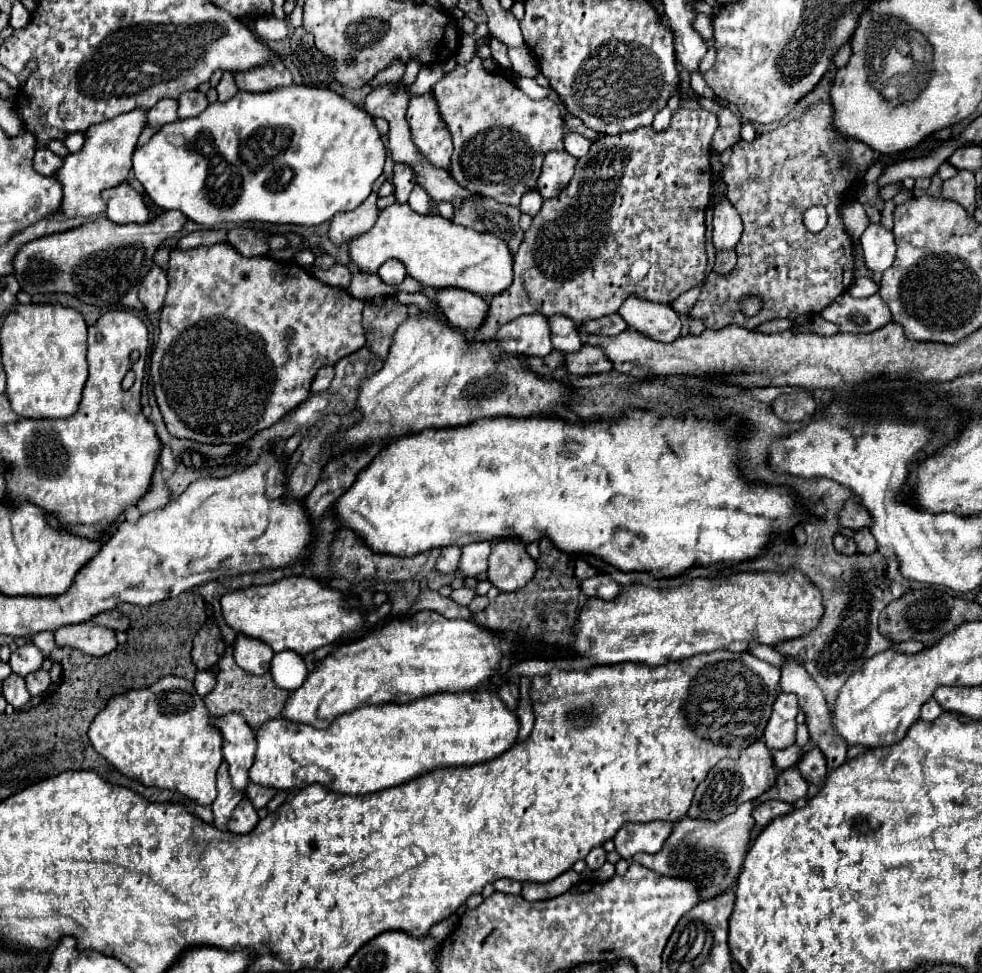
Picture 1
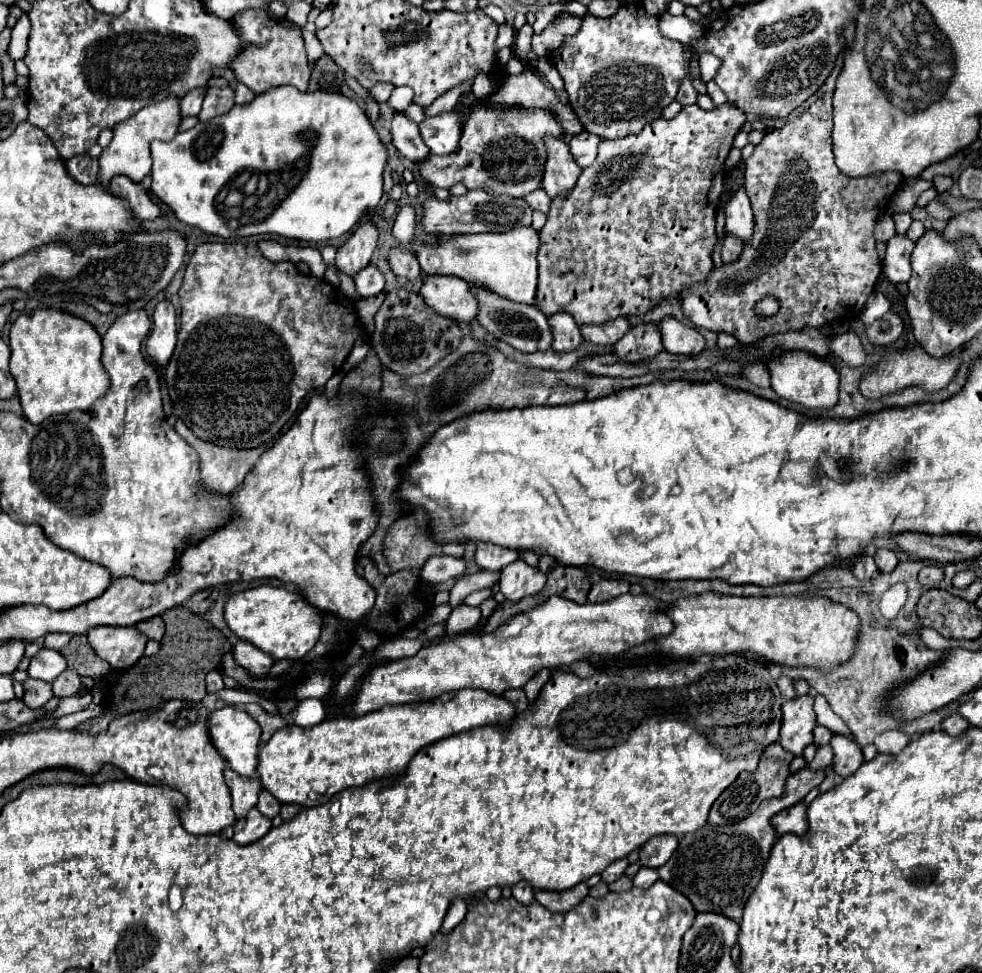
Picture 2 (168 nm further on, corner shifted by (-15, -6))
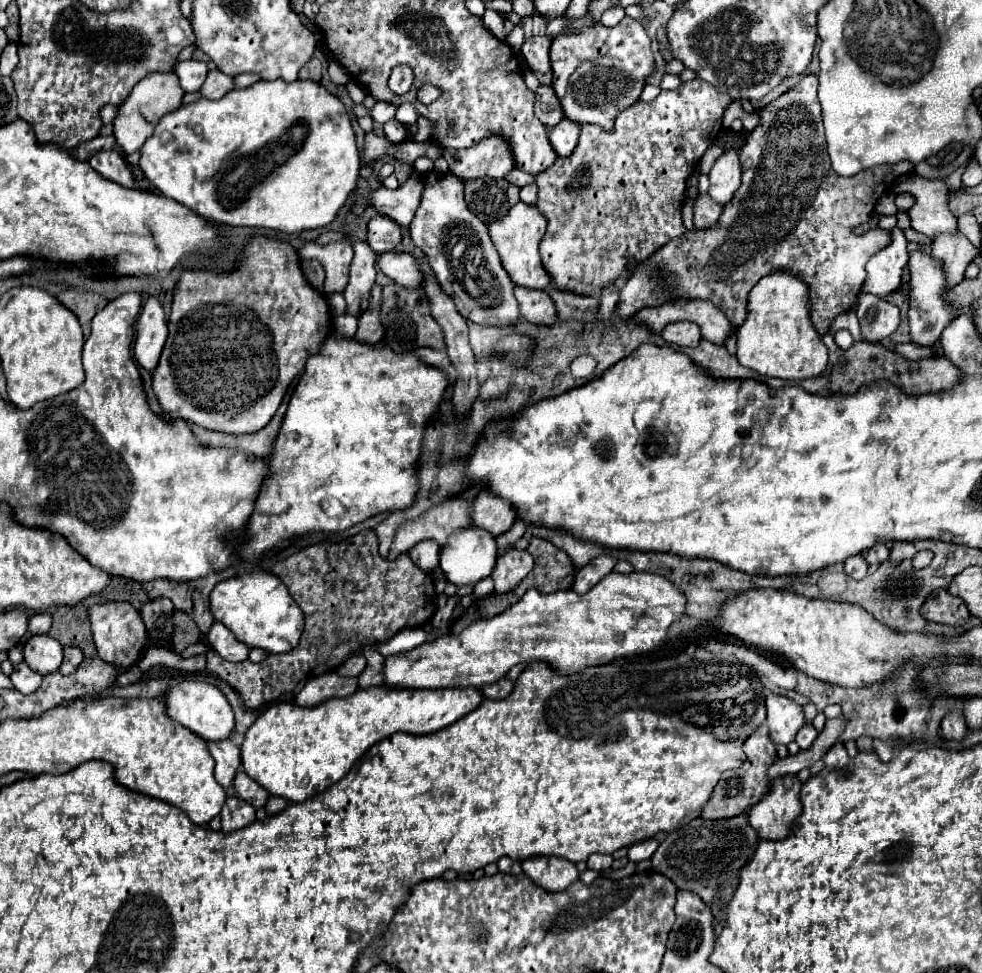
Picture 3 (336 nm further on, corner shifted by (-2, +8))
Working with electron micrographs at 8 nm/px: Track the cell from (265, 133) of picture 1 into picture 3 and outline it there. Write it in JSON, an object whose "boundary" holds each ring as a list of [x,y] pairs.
{"boundary":[[[275,79],[275,81],[257,81],[255,85],[247,87],[247,89],[233,89],[229,91],[225,97],[211,101],[201,97],[199,101],[191,103],[191,105],[181,105],[179,109],[167,113],[161,121],[159,127],[155,127],[153,137],[149,137],[145,141],[145,145],[141,147],[141,161],[139,161],[141,171],[145,173],[145,177],[165,195],[171,197],[187,207],[191,207],[193,211],[197,211],[199,215],[207,217],[209,221],[215,223],[223,223],[223,225],[233,225],[233,227],[257,227],[257,229],[273,229],[273,231],[281,231],[281,233],[297,233],[297,231],[309,231],[309,229],[317,229],[323,227],[327,223],[331,223],[337,215],[337,211],[341,209],[341,205],[345,203],[347,195],[355,189],[357,185],[357,177],[359,177],[359,151],[355,145],[355,133],[351,129],[351,119],[349,113],[345,109],[345,105],[331,95],[325,87],[321,87],[315,81],[293,81],[293,83],[285,83],[283,79]]]}

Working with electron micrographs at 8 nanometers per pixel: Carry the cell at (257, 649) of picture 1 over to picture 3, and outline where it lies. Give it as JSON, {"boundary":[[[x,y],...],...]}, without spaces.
{"boundary":[[[215,621],[207,633],[207,643],[211,645],[211,649],[215,649],[225,661],[231,663],[239,663],[245,661],[249,655],[249,647],[243,645],[241,641],[237,641],[233,637],[233,633],[219,621]]]}

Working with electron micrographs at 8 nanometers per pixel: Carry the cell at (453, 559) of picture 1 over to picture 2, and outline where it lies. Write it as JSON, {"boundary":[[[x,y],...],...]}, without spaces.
{"boundary":[[[434,557],[422,567],[422,579],[428,583],[446,583],[450,579],[460,579],[466,573],[466,561],[458,557]]]}

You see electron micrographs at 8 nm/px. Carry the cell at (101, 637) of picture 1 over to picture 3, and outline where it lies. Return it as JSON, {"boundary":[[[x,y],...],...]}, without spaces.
{"boundary":[[[105,603],[91,607],[89,613],[91,619],[91,631],[93,641],[97,647],[97,653],[103,661],[119,667],[131,667],[139,661],[145,643],[147,643],[147,631],[143,625],[143,619],[139,617],[139,611],[131,603]]]}

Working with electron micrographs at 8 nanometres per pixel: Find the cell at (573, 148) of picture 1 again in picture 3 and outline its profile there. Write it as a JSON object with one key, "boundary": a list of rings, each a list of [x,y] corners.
{"boundary":[[[561,119],[561,123],[557,123],[551,131],[549,131],[549,141],[551,147],[555,149],[555,153],[559,157],[569,157],[577,145],[579,139],[579,125],[575,125],[569,119]]]}

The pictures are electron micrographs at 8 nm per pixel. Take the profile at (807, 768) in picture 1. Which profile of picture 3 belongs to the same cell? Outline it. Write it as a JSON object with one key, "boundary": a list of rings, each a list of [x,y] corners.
{"boundary":[[[805,723],[805,725],[799,729],[795,741],[797,741],[797,745],[799,745],[801,749],[807,749],[807,747],[815,741],[815,737],[817,737],[817,729],[815,729],[811,723]]]}

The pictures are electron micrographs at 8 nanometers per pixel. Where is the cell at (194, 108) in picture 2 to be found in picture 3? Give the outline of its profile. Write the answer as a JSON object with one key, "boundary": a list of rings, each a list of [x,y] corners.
{"boundary":[[[183,61],[175,67],[175,73],[179,77],[179,83],[183,87],[185,93],[191,93],[191,91],[199,91],[205,77],[207,77],[207,63],[203,61]]]}

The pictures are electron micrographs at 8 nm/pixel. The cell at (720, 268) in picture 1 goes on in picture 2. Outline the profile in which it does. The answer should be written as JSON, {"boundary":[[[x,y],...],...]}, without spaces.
{"boundary":[[[726,235],[726,241],[722,245],[722,261],[724,263],[736,261],[740,257],[740,253],[742,253],[742,247],[744,247],[744,243],[740,239],[736,239],[732,235]]]}

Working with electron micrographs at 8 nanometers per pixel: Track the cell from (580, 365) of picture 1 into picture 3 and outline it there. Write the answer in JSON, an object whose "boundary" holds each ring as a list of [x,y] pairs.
{"boundary":[[[679,299],[659,307],[645,307],[635,319],[647,323],[655,333],[661,333],[661,329],[673,321],[693,321],[699,325],[701,337],[715,345],[725,345],[727,337],[735,333],[735,325],[731,325],[725,313],[703,299]]]}

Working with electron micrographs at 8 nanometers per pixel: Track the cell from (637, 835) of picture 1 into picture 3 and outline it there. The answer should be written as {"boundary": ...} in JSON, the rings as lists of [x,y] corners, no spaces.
{"boundary":[[[647,839],[647,841],[641,841],[633,847],[629,847],[629,861],[633,863],[639,863],[639,861],[645,861],[645,859],[651,859],[655,849],[659,847],[659,841],[657,839]]]}

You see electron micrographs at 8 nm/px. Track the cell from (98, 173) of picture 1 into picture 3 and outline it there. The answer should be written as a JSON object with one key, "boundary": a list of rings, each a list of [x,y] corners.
{"boundary":[[[151,73],[147,75],[143,81],[139,81],[133,89],[133,93],[129,95],[129,99],[125,103],[121,103],[119,107],[119,115],[115,117],[113,125],[113,135],[117,139],[117,145],[129,155],[133,151],[139,151],[143,147],[143,143],[151,137],[155,125],[159,123],[159,119],[171,111],[175,111],[177,107],[181,107],[181,99],[183,99],[183,91],[179,85],[179,79],[175,77],[175,73]]]}

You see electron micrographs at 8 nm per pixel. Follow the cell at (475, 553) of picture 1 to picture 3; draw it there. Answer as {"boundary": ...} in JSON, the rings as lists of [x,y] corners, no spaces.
{"boundary":[[[477,493],[473,501],[473,523],[499,535],[507,531],[515,521],[515,509],[507,505],[507,501],[499,501],[499,497],[491,497],[491,493]]]}

